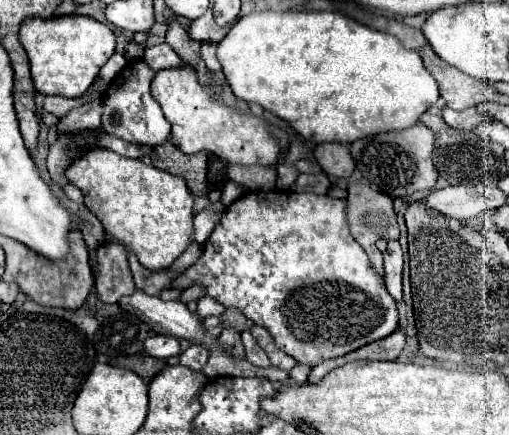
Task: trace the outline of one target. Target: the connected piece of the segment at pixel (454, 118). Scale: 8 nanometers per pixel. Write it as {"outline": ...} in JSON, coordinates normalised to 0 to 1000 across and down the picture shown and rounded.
{"outline":[[[872,246],[872,251],[868,251],[868,274],[872,274],[884,292],[919,297],[919,301],[931,301],[931,297],[939,297],[943,283],[959,278],[959,269],[947,269],[935,246],[923,246],[923,251],[916,251],[916,255],[888,255],[884,246]]]}

